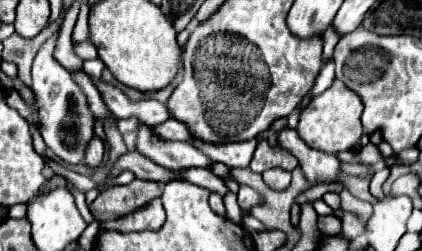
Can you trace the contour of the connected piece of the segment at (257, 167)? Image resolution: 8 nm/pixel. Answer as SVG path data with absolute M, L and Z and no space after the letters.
M265 137L257 143L257 151L253 153L253 159L249 163L249 167L255 173L263 173L263 171L273 169L273 167L281 167L285 171L293 171L297 165L299 165L297 159L289 151L285 151L279 143L271 145Z

